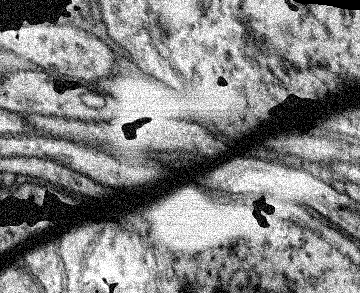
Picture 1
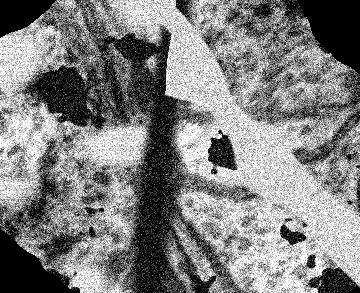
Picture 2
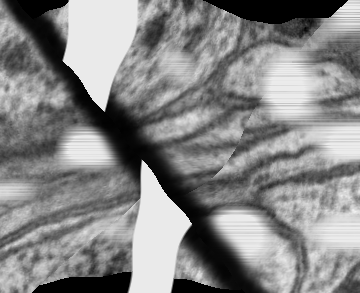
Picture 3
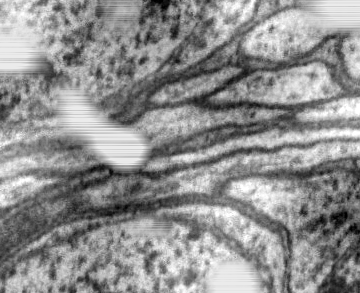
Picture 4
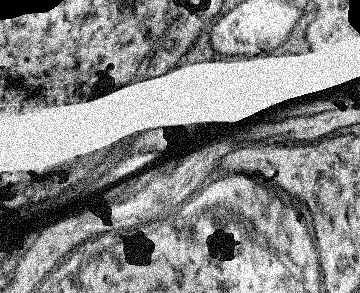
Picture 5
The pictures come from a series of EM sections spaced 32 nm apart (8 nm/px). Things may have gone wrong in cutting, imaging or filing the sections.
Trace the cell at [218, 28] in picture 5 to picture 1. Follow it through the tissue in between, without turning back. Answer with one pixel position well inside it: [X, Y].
[75, 55]

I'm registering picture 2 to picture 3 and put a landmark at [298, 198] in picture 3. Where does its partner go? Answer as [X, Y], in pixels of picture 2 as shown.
[202, 217]

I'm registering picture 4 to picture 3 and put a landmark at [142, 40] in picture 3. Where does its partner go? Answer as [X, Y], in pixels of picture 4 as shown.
[153, 2]

